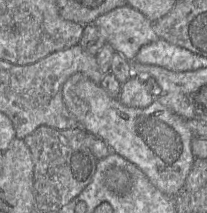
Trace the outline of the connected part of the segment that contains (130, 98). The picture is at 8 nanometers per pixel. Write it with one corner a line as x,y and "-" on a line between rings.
131,76
122,84
119,101
134,108
146,108
151,105
160,95
160,87
152,78
140,78

